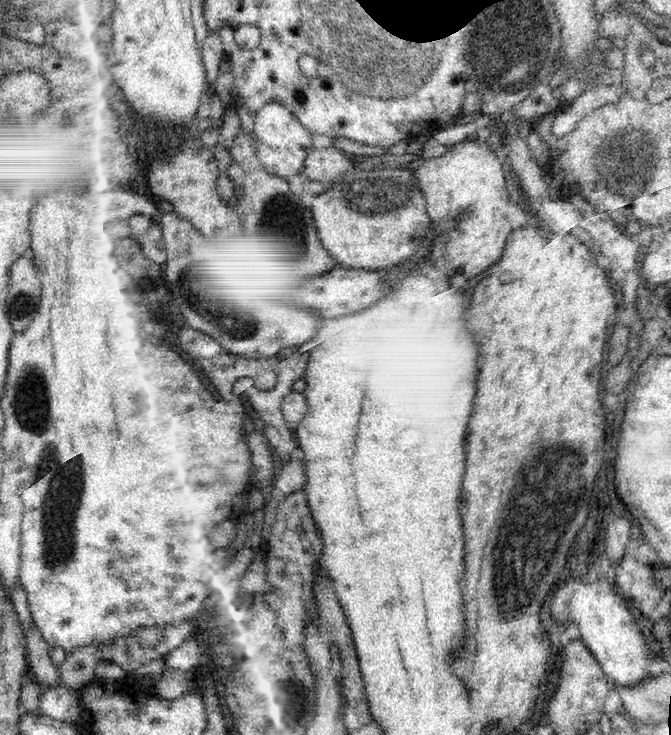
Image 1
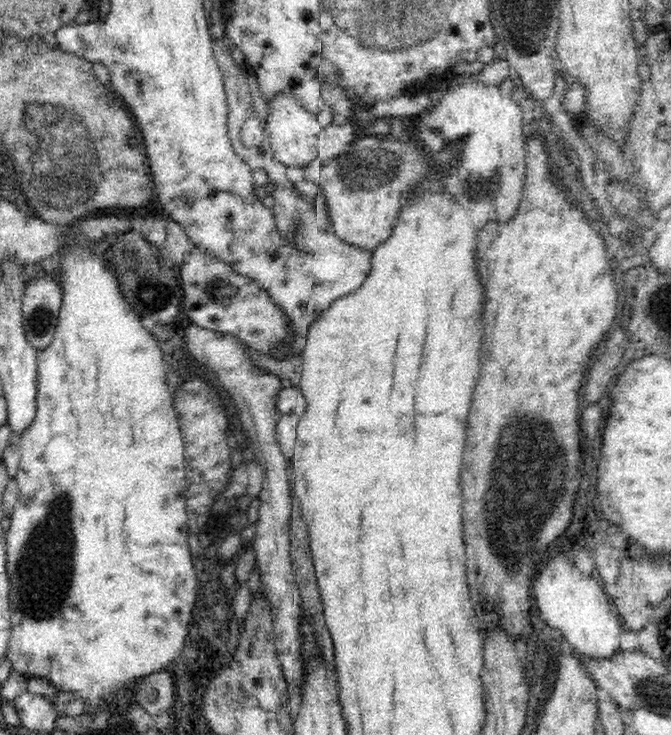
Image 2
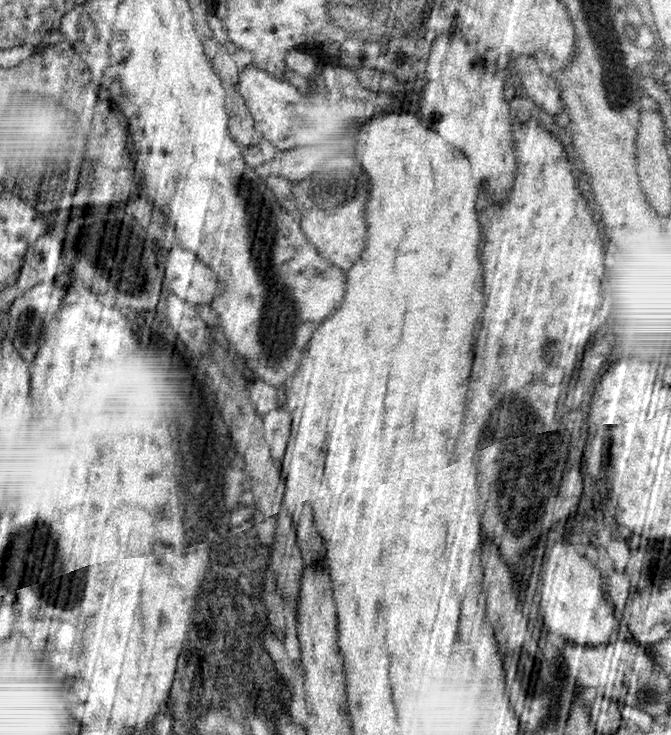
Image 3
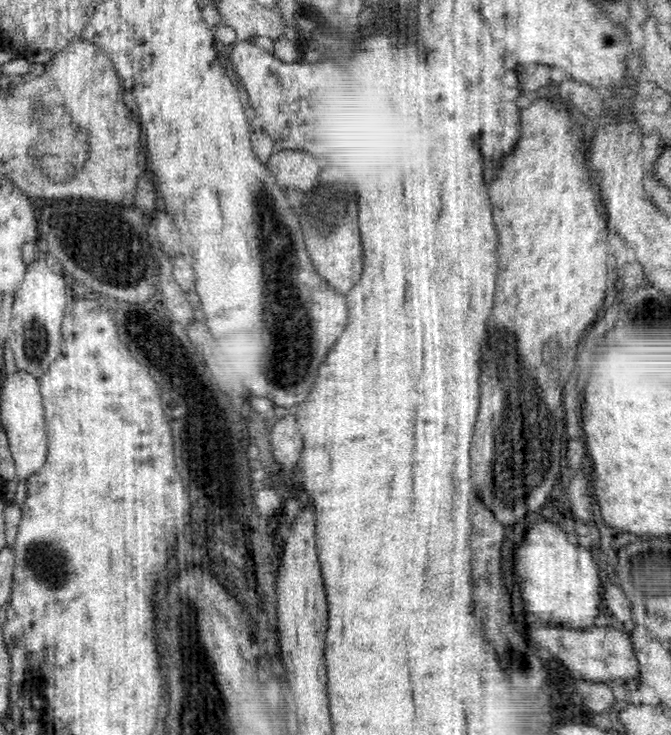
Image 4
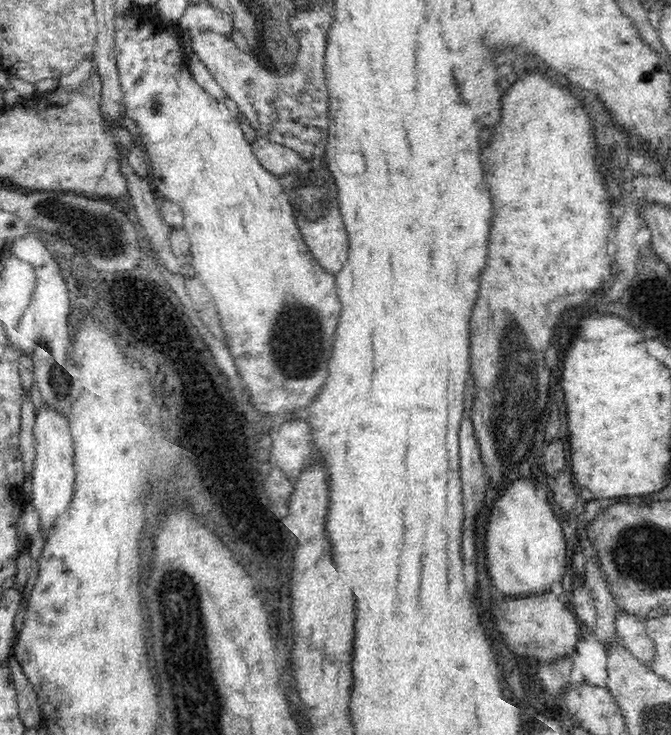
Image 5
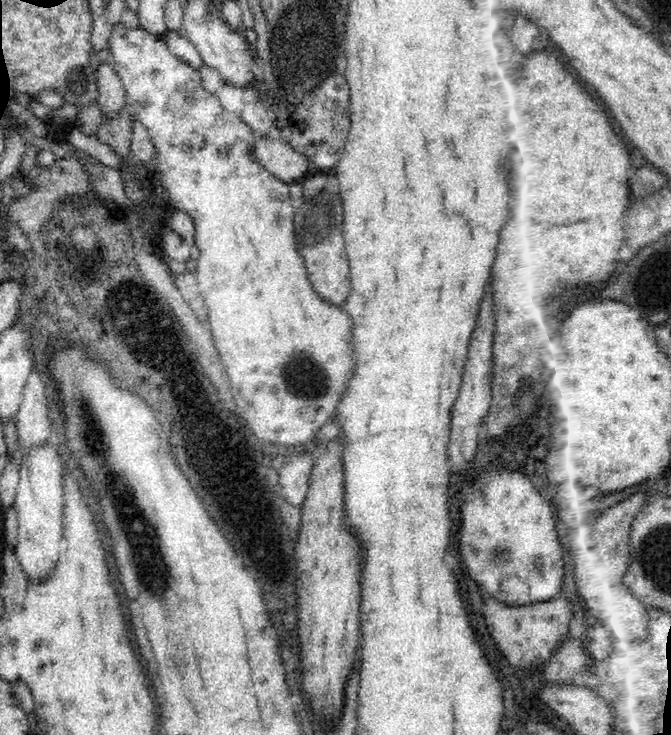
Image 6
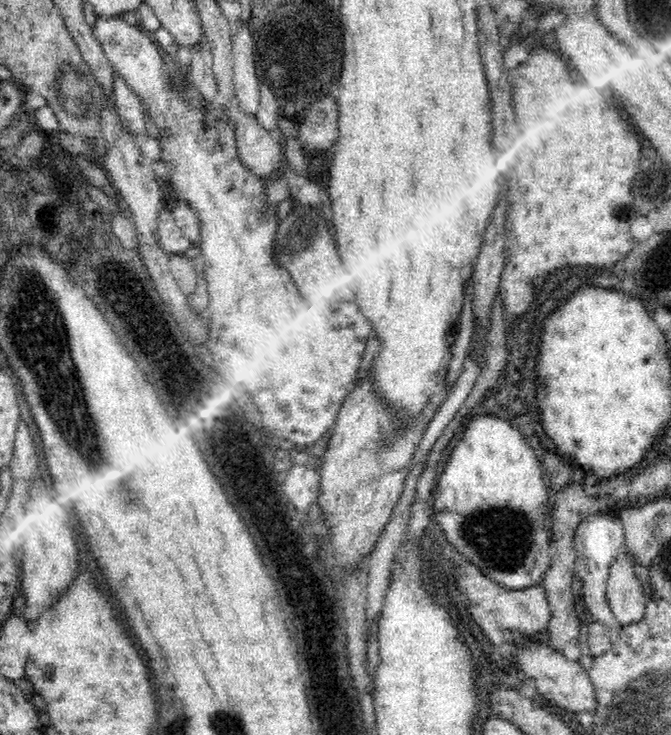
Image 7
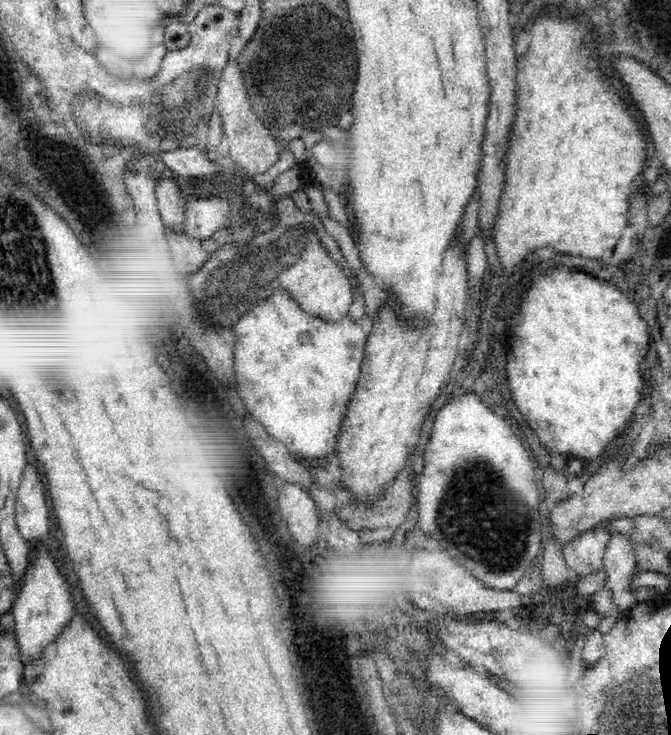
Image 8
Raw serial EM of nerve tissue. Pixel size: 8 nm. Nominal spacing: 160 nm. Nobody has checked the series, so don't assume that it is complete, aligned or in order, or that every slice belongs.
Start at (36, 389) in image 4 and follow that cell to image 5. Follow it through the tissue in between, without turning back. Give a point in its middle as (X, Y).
(54, 476)

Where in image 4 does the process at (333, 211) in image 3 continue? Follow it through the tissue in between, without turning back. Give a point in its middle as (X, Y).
(329, 217)

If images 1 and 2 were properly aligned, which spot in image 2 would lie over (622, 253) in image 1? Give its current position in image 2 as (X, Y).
(615, 256)

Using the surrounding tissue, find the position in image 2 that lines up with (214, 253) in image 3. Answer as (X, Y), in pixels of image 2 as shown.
(226, 262)

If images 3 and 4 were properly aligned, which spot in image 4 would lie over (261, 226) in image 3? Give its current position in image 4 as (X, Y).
(272, 244)

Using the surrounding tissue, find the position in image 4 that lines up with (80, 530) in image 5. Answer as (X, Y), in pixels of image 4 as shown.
(65, 517)

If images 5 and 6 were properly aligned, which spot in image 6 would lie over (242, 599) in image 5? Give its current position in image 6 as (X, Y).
(235, 604)

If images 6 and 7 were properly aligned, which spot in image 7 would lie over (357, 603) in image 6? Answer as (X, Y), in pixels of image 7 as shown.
(361, 591)

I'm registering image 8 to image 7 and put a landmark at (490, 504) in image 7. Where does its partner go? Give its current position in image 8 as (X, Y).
(484, 508)

